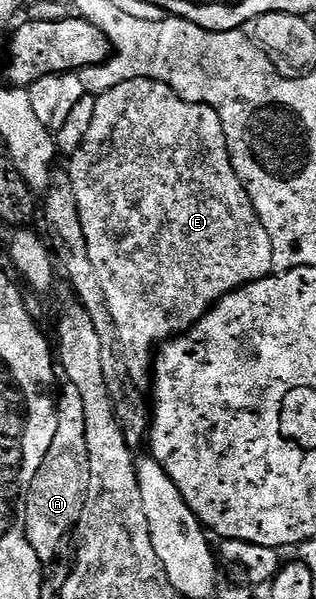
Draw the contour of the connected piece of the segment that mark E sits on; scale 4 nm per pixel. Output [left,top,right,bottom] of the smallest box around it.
[69,77,275,357]

